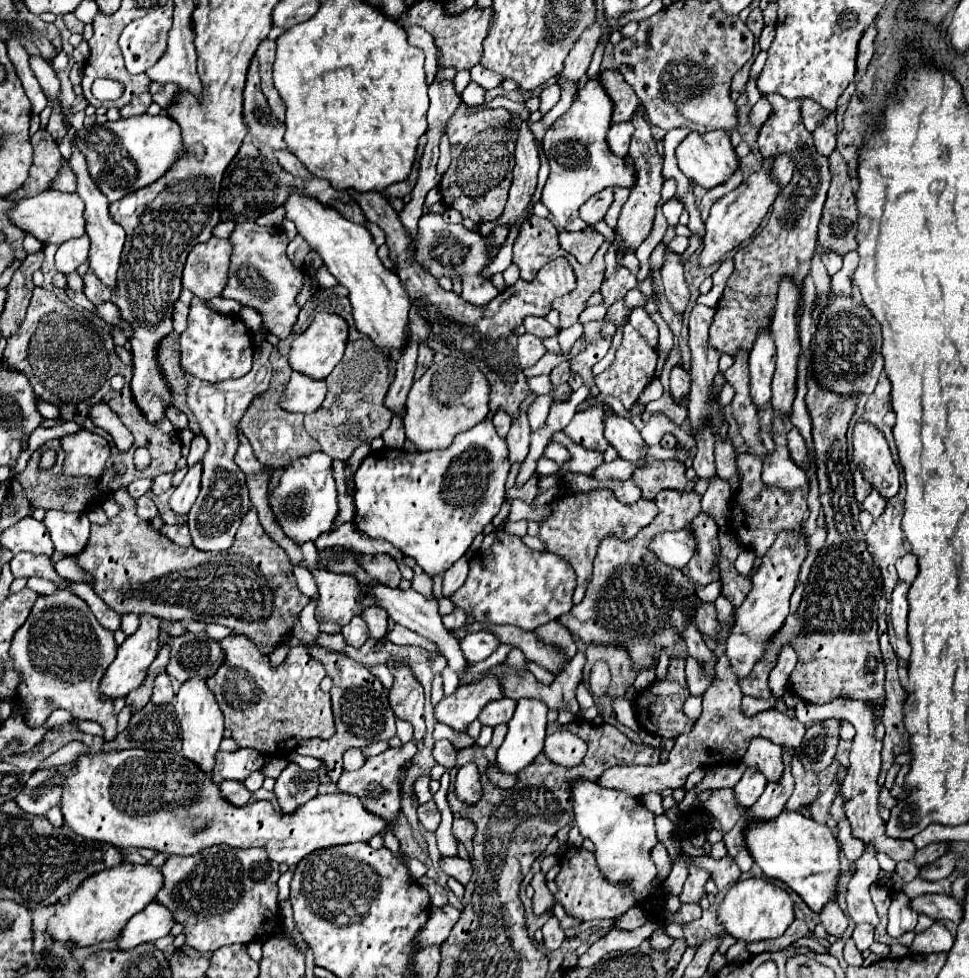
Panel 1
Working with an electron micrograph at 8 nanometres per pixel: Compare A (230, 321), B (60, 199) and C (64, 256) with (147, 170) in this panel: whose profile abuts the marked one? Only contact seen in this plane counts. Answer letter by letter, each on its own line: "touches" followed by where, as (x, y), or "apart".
A: apart
B: apart
C: apart

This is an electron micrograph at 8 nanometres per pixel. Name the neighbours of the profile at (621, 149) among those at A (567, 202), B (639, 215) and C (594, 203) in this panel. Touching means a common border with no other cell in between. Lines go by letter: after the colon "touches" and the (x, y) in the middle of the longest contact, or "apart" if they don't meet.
A: touches (609, 145)
B: touches (631, 137)
C: apart

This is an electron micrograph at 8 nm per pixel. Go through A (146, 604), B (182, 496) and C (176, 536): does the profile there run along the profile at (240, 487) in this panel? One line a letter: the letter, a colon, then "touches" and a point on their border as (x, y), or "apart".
A: touches (232, 542)
B: touches (199, 488)
C: touches (189, 533)

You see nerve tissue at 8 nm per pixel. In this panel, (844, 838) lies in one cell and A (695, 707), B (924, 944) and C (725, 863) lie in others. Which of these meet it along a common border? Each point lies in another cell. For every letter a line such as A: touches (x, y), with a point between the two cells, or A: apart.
A: apart
B: apart
C: apart

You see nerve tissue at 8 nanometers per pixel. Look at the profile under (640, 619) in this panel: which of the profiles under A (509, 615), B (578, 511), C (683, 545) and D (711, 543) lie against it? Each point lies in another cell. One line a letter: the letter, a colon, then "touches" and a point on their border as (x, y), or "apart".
A: touches (566, 612)
B: touches (617, 538)
C: touches (656, 556)
D: touches (688, 578)

